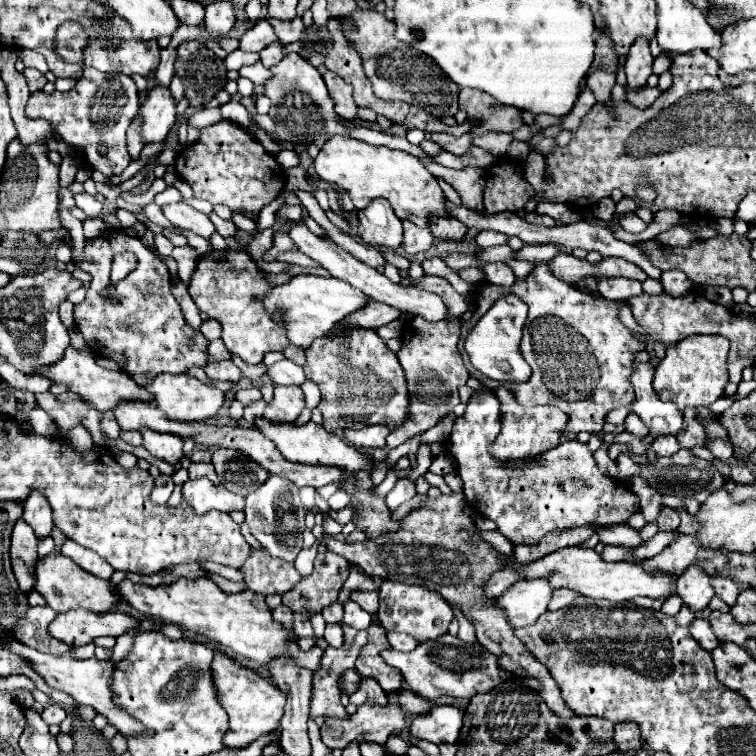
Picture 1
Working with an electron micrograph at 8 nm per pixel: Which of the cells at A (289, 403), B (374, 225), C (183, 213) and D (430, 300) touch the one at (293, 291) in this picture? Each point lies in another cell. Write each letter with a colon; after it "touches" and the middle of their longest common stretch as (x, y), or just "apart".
A: apart
B: apart
C: apart
D: touches (352, 286)

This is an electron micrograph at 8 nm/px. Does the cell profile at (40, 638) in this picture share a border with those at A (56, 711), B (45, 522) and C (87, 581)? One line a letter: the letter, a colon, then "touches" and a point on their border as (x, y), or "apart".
A: apart
B: apart
C: touches (52, 608)

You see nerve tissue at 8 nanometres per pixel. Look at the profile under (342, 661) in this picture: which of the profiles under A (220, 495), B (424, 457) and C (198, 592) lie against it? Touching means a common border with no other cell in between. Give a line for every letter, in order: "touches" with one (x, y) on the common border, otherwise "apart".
A: apart
B: apart
C: touches (320, 662)

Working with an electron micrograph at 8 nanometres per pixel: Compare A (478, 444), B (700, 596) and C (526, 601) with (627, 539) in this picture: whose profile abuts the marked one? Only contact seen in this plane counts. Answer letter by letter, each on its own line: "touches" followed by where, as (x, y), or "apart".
A: touches (614, 523)
B: apart
C: apart

